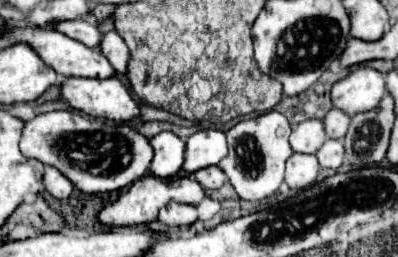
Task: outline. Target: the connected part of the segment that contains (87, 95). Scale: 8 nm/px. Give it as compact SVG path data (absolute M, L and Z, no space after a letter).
M69 76L61 86L61 98L75 110L95 118L115 122L133 120L139 114L137 102L119 78L73 78Z

